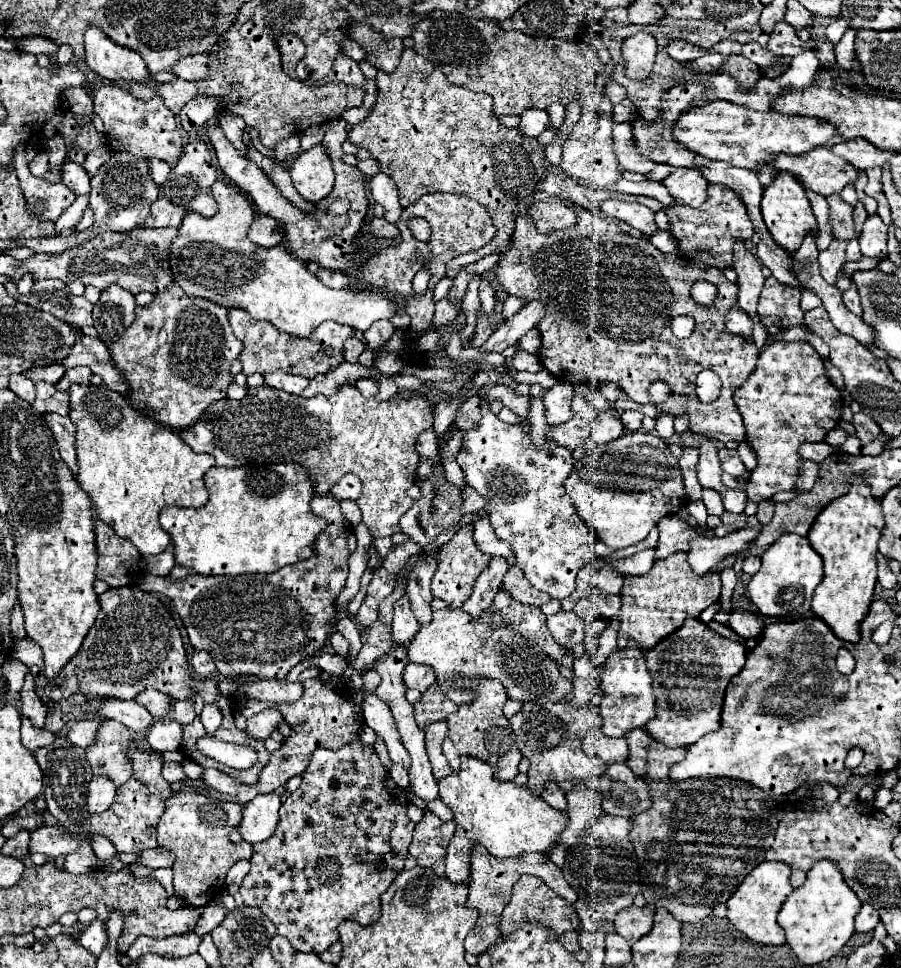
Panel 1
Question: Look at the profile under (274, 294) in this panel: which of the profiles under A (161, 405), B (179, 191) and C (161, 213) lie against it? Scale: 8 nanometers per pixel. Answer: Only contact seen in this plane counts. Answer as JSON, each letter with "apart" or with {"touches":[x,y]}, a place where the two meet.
{"A":{"touches":[197,297]},"B":{"touches":[215,202]},"C":{"touches":[181,220]}}

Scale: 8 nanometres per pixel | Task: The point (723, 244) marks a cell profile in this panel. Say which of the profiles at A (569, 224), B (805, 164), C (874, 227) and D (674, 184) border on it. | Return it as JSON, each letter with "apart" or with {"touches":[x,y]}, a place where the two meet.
{"A":{"touches":[700,262]},"B":"apart","C":"apart","D":{"touches":[696,206]}}

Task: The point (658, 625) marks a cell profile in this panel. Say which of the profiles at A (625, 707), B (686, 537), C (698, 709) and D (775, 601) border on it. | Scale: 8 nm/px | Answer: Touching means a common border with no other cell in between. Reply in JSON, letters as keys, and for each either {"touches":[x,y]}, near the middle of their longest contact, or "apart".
{"A":{"touches":[635,640]},"B":{"touches":[671,554]},"C":{"touches":[671,632]},"D":"apart"}

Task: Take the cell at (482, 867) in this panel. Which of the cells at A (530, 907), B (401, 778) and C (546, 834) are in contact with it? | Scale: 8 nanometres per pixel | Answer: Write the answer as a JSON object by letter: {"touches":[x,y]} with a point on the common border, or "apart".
{"A":{"touches":[543,882]},"B":"apart","C":{"touches":[496,856]}}

